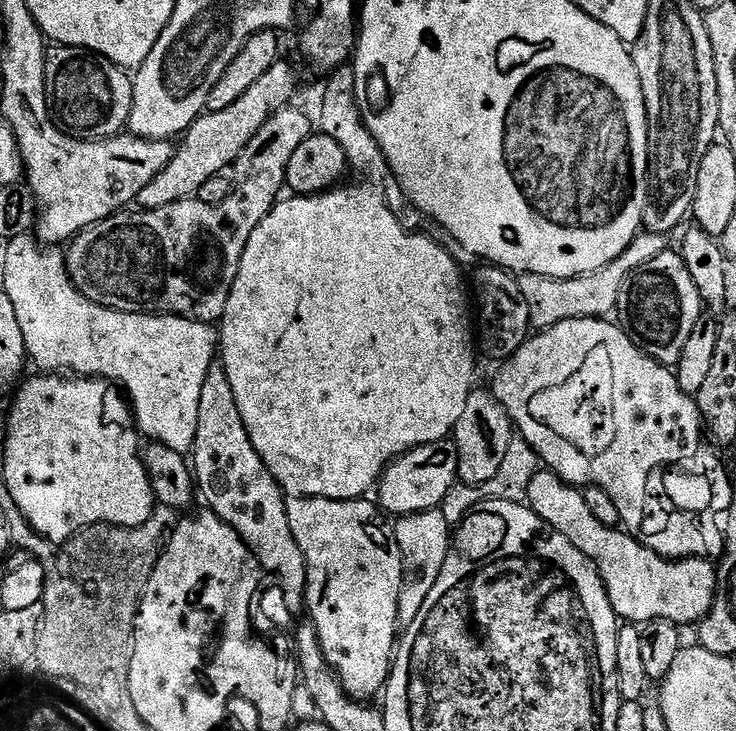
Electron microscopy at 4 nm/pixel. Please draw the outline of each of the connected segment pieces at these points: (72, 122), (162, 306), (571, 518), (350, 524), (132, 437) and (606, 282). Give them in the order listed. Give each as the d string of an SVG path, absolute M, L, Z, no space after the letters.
M63 46L53 49L47 53L42 81L53 121L76 140L106 140L109 136L121 135L134 107L133 77L94 52Z
M296 106L282 109L271 116L266 126L262 126L262 130L258 130L258 134L254 134L254 138L250 138L244 147L243 154L234 165L234 172L240 175L240 184L238 180L226 202L215 205L193 198L179 200L153 212L128 210L110 216L101 224L80 233L71 241L70 248L67 247L69 280L74 282L74 286L87 300L103 308L113 308L119 312L182 316L185 320L201 320L203 324L215 325L224 317L226 302L230 298L246 242L250 242L250 234L254 234L258 222L262 222L262 218L266 218L266 214L270 214L278 202L280 188L282 192L288 179L290 158L294 158L294 150L298 150L298 146L302 146L302 142L313 132L314 124L312 128L306 113L299 112Z
M541 470L534 474L530 482L530 490L526 501L528 507L534 509L539 516L546 521L554 530L566 534L578 550L589 561L596 563L600 571L600 580L604 583L603 591L612 608L621 621L643 626L651 620L668 620L677 626L684 624L699 625L700 621L707 616L712 609L712 603L716 597L716 574L718 571L715 563L711 564L708 558L681 558L669 560L666 556L660 556L654 550L650 550L641 540L620 528L607 528L590 514L590 506L586 506L586 498L579 487L568 484L551 470Z
M288 496L286 500L286 514L288 515L288 521L290 522L290 530L294 534L294 538L298 542L298 546L302 550L304 555L304 561L306 562L306 586L304 587L304 602L306 605L306 613L308 612L307 619L315 626L316 633L318 634L318 642L322 646L324 651L324 657L329 666L331 666L333 672L340 677L340 684L346 691L348 691L349 696L364 702L369 698L367 696L372 696L376 691L383 689L388 683L388 675L392 673L392 661L394 659L394 653L398 647L398 628L396 632L396 619L400 616L400 604L402 605L402 585L404 582L404 559L400 553L400 547L396 541L396 533L394 531L393 525L390 523L389 517L385 515L383 511L375 503L371 504L371 499L361 498L358 500L327 500L321 496Z
M29 375L11 397L8 433L4 436L4 484L16 503L15 511L29 528L57 546L95 524L113 524L119 528L145 524L158 501L152 492L152 477L144 465L142 437L121 389L99 378L36 375L40 376Z
M641 231L634 242L614 262L610 262L602 270L591 272L588 276L575 276L574 278L554 278L553 276L539 276L538 274L523 273L519 277L522 298L526 298L526 306L530 310L531 327L536 330L553 328L558 322L590 318L599 320L608 318L616 311L616 303L622 294L622 286L650 258L658 258L658 254L669 251L665 237L659 232Z

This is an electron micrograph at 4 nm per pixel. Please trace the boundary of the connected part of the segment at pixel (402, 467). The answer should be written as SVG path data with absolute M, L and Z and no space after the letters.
M451 439L423 444L399 456L385 469L376 490L381 509L392 516L435 511L458 477L457 448Z

